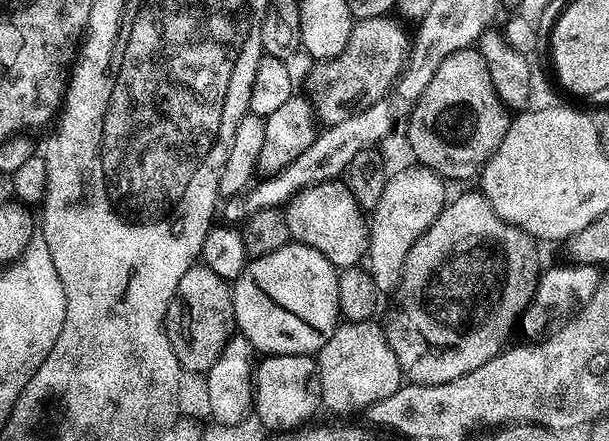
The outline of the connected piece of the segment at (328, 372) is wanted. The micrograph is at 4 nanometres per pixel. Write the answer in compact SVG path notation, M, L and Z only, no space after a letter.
M341 322L334 329L330 341L318 352L320 372L320 401L336 415L367 412L369 407L390 397L402 385L398 357L390 349L379 322Z

